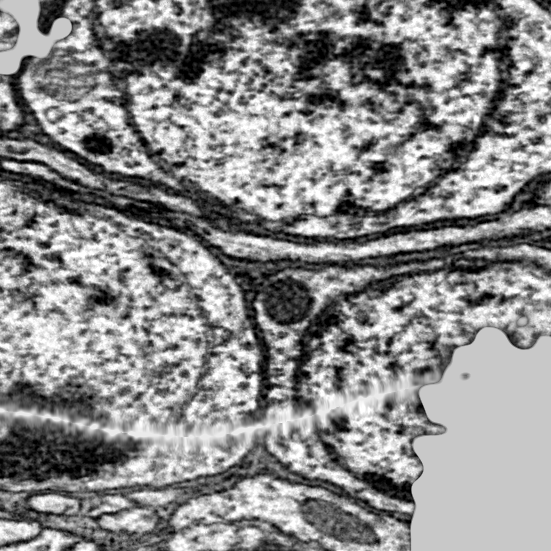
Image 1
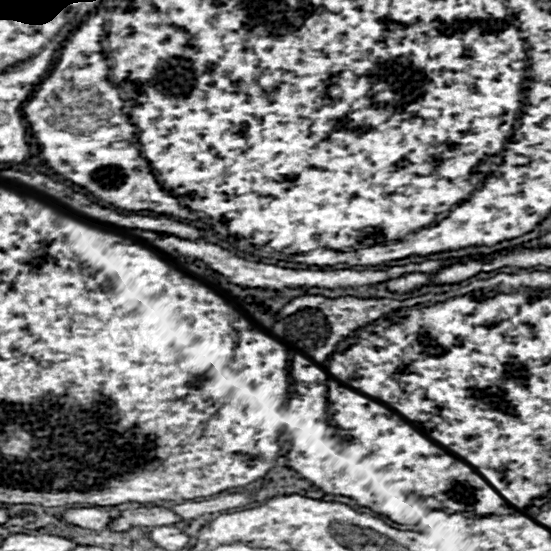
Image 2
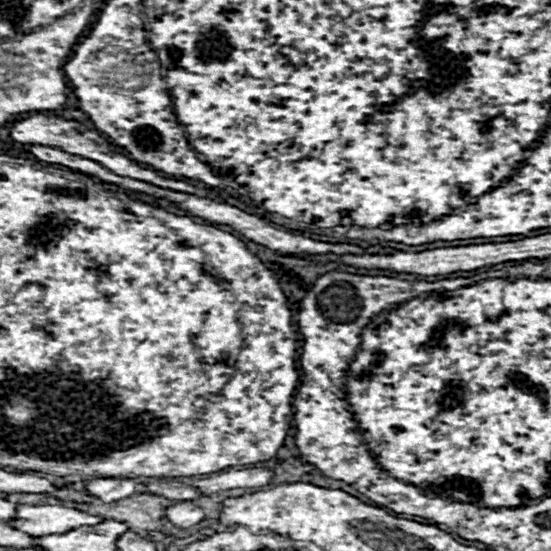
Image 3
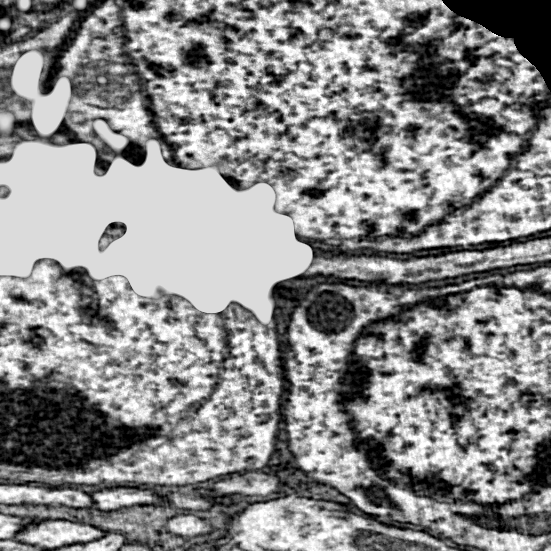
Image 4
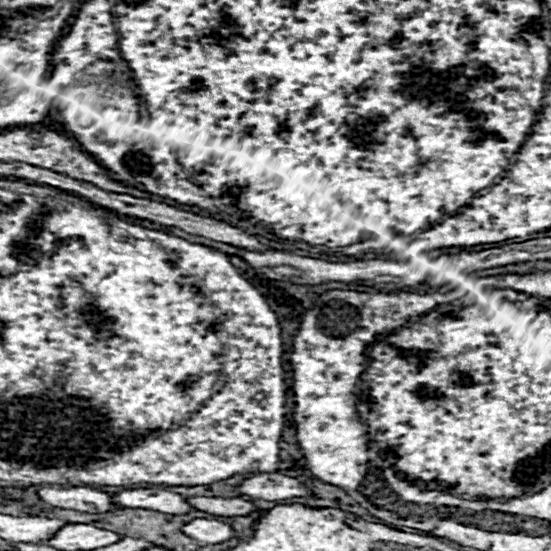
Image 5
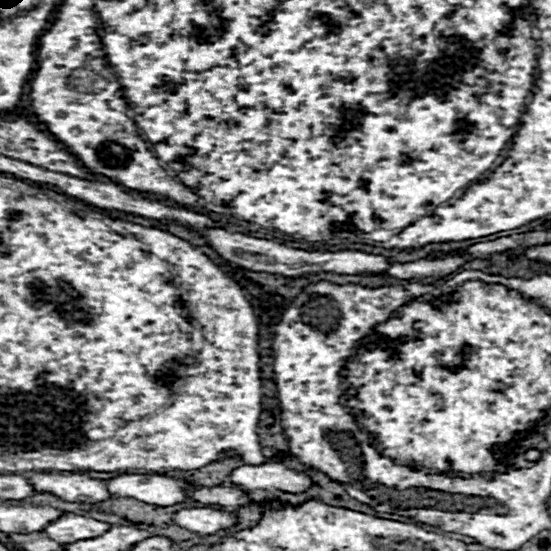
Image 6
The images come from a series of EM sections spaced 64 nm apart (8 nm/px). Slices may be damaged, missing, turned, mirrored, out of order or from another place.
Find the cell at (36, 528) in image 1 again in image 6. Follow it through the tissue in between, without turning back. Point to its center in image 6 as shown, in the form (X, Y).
(71, 528)

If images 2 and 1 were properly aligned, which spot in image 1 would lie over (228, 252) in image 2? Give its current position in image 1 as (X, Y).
(215, 225)

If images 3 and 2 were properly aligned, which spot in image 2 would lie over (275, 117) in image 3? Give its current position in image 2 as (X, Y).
(241, 146)

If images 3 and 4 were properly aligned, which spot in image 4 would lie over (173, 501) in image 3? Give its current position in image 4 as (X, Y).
(163, 511)

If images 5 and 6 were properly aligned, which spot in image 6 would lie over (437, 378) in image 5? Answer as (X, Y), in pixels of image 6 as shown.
(415, 364)

